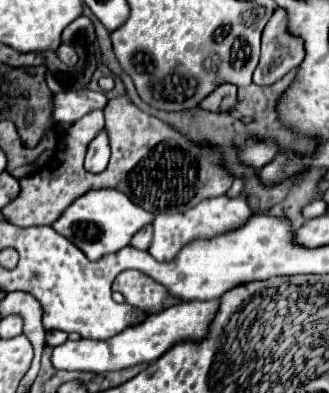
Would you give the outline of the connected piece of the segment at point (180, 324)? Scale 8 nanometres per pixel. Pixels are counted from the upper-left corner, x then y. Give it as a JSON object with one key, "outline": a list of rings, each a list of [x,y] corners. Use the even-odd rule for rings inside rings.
{"outline":[[[191,301],[167,307],[155,315],[149,315],[139,325],[131,325],[117,333],[111,339],[95,341],[95,339],[79,339],[79,341],[65,341],[63,345],[53,349],[51,363],[55,369],[63,371],[89,371],[89,373],[107,373],[115,369],[133,367],[139,363],[151,363],[161,357],[171,345],[185,341],[185,339],[199,339],[207,333],[209,321],[215,315],[217,301]]]}

